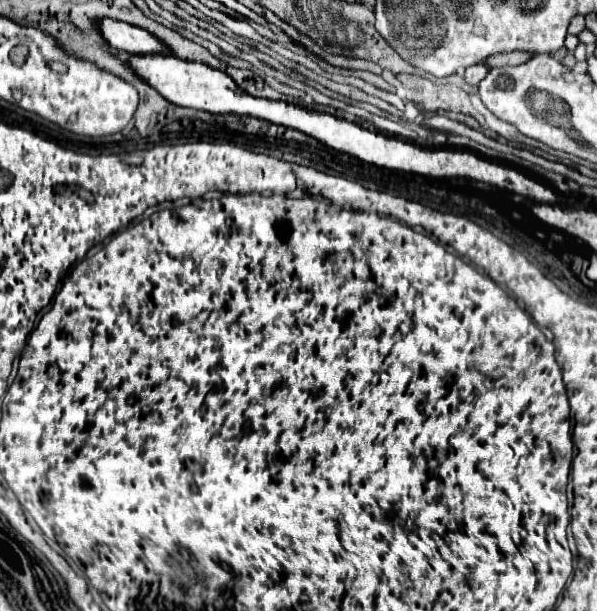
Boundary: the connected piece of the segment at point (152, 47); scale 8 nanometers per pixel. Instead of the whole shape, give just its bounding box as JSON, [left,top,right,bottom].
[97,18,171,54]

